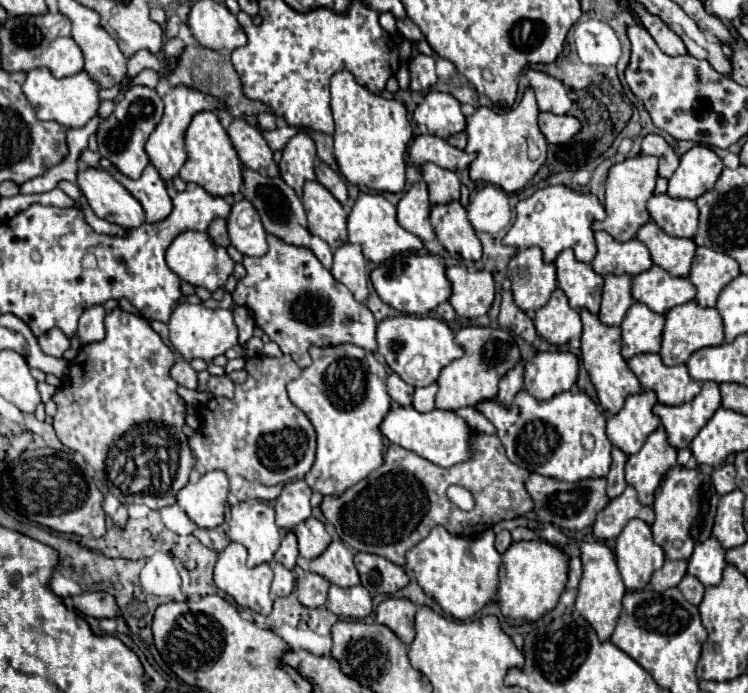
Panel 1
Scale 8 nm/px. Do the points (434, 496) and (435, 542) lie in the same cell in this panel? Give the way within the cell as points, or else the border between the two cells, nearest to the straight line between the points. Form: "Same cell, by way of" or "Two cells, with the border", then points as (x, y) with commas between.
Two cells, with the border (404, 567), (405, 554), (413, 546), (421, 542), (421, 540), (424, 540), (435, 526), (443, 526), (453, 536), (474, 539)

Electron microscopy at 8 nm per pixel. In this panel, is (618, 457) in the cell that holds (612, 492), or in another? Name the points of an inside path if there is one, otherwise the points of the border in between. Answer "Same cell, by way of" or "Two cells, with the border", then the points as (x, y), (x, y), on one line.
Same cell, by way of (618, 489)

